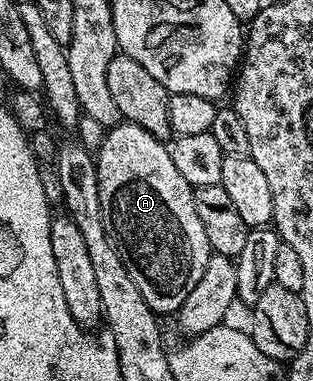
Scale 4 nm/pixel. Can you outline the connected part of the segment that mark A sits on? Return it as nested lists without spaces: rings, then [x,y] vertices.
[[[129,122],[115,124],[107,131],[104,142],[98,147],[96,163],[100,182],[100,210],[104,214],[107,238],[112,246],[116,246],[120,262],[124,262],[128,275],[132,282],[136,282],[140,294],[144,294],[144,302],[148,302],[150,309],[155,314],[177,313],[184,298],[188,298],[196,282],[203,277],[212,255],[208,234],[204,234],[204,226],[196,215],[194,189],[184,182],[180,170],[176,170],[169,147],[148,134],[148,130]]]

